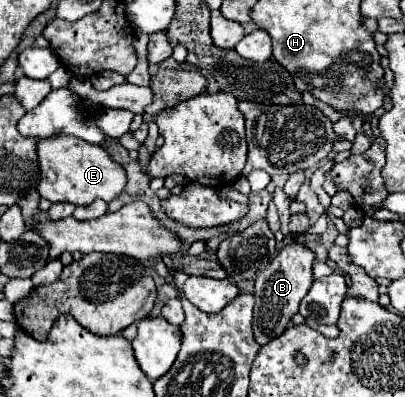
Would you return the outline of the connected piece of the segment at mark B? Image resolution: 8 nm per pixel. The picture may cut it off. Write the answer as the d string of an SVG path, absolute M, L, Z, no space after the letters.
M291 242L281 248L281 252L273 258L273 262L257 276L255 280L255 314L253 314L253 332L255 342L259 346L269 344L277 336L281 336L291 322L291 318L299 312L299 304L303 296L309 292L309 286L313 282L313 266L315 254L307 250L305 246Z

